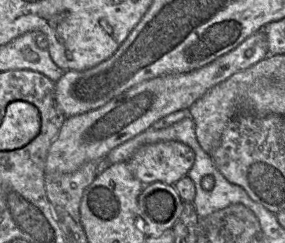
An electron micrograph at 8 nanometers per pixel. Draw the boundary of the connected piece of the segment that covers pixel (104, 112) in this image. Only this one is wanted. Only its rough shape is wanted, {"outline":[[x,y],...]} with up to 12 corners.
{"outline":[[262,30],[199,69],[66,117],[45,173],[70,173],[268,53]]}

